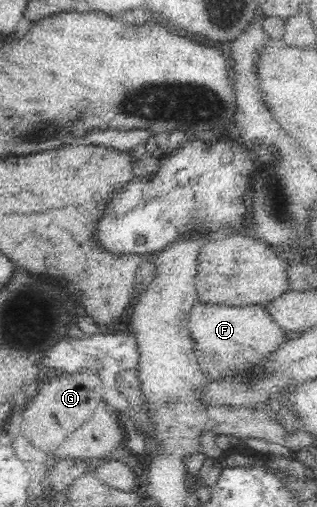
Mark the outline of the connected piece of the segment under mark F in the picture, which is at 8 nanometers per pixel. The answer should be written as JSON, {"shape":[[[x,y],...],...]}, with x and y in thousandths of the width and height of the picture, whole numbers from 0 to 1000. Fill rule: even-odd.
{"shape":[[[618,596],[606,602],[590,633],[621,712],[659,748],[744,736],[767,740],[770,730],[782,730],[902,673],[893,665],[896,651],[877,647],[826,602],[735,606],[707,598]]]}

